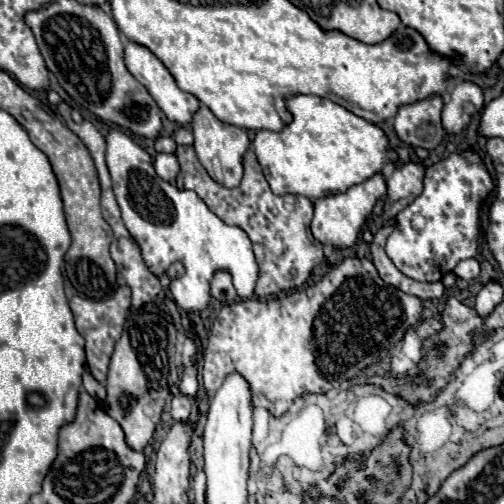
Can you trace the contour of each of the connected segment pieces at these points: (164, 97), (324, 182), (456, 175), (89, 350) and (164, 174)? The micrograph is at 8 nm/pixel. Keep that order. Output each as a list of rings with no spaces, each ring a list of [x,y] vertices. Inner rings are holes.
[[[128,42],[126,48],[124,48],[124,56],[126,56],[126,68],[130,70],[130,74],[150,92],[150,96],[156,100],[156,104],[166,114],[166,118],[170,122],[180,124],[180,126],[190,124],[192,118],[194,118],[194,114],[200,108],[200,100],[196,96],[180,90],[178,84],[176,84],[176,80],[174,80],[174,76],[168,72],[168,68],[148,48],[144,48],[140,44],[134,44],[134,42]]]
[[[294,94],[286,98],[286,108],[292,114],[292,122],[284,126],[280,132],[270,130],[258,130],[252,148],[254,154],[266,174],[266,180],[274,194],[300,194],[306,198],[324,198],[332,194],[346,192],[350,186],[360,184],[374,176],[376,172],[382,172],[386,162],[394,162],[396,154],[388,150],[388,138],[386,134],[372,122],[348,112],[346,108],[338,106],[336,102],[312,94]]]
[[[466,148],[464,152],[452,152],[448,158],[432,164],[426,170],[424,192],[396,214],[398,228],[388,236],[386,254],[396,268],[424,282],[442,280],[460,260],[474,258],[480,236],[480,210],[494,190],[494,180],[482,162],[482,158]],[[422,214],[426,226],[422,230],[412,228],[412,216]]]
[[[120,286],[120,298],[110,298],[110,300],[102,300],[102,302],[94,302],[94,300],[86,300],[86,298],[78,298],[74,296],[70,300],[70,310],[74,314],[76,320],[76,328],[78,332],[84,336],[86,344],[84,344],[84,352],[86,352],[86,364],[88,370],[92,372],[92,376],[100,382],[106,382],[106,374],[108,374],[108,366],[110,366],[110,356],[114,352],[114,344],[120,338],[122,332],[122,324],[126,320],[126,312],[130,308],[130,288],[128,286]]]
[[[158,154],[154,160],[154,168],[162,180],[174,182],[178,174],[178,160],[174,154]]]

